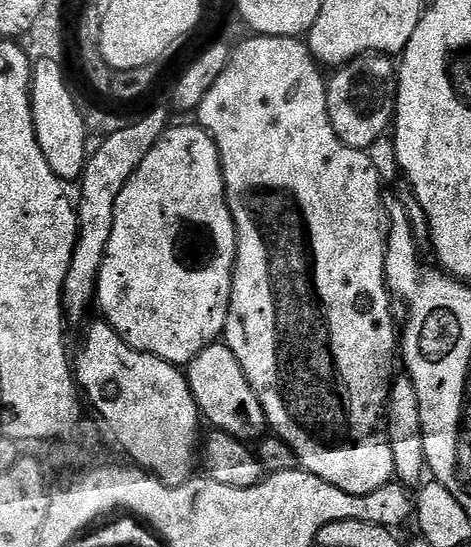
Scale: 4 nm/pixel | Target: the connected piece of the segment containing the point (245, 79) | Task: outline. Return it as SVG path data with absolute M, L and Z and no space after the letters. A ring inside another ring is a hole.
M250 35L247 41L242 41L238 46L236 44L233 46L228 67L224 67L224 75L220 75L220 79L216 79L212 91L208 91L208 95L204 95L204 103L200 103L200 107L196 110L196 121L201 128L205 129L206 132L210 134L210 138L218 145L218 154L220 155L220 163L222 164L222 178L224 179L224 187L226 188L226 202L232 211L232 219L234 220L236 235L238 236L238 250L236 251L236 263L234 264L232 295L230 296L230 306L228 307L224 343L230 348L232 355L236 355L236 359L240 359L240 367L244 367L244 375L248 379L248 383L252 383L252 391L256 391L256 399L260 399L260 407L264 407L267 426L273 430L276 436L280 439L284 439L284 443L288 443L288 447L292 447L292 451L296 455L299 466L307 469L312 475L320 475L320 479L324 479L324 483L332 483L332 487L340 487L340 491L348 491L349 493L361 495L364 493L371 493L380 487L384 487L394 477L392 447L390 446L390 440L386 434L386 404L390 402L390 386L396 376L394 361L396 365L396 358L400 353L400 333L396 325L394 329L394 313L390 310L392 294L386 287L387 226L384 224L382 177L378 174L378 169L374 166L374 161L370 158L371 154L369 152L348 147L342 142L340 135L336 135L336 131L330 122L332 102L328 96L328 81L325 76L322 78L321 72L323 73L323 70L320 68L318 62L314 60L314 57L310 53L310 46L305 40L296 37L263 37L261 35Z

